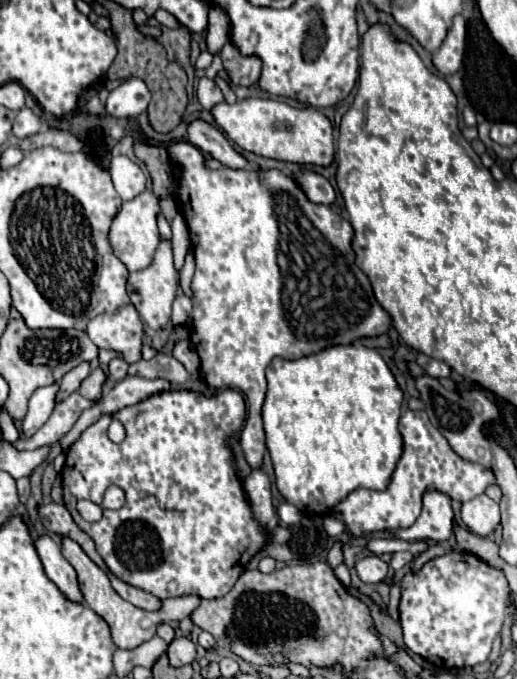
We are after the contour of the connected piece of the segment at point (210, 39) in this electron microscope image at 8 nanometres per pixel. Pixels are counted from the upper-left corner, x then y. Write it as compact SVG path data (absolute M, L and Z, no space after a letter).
M210 7L210 15L208 15L208 35L206 35L206 43L208 43L208 51L210 53L218 53L222 49L224 43L228 43L228 15L218 9L218 7Z

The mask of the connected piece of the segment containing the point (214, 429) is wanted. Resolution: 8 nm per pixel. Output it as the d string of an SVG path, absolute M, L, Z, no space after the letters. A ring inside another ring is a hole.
M224 389L216 395L204 395L198 391L164 391L112 415L102 415L68 449L62 469L64 505L72 513L76 525L94 539L96 551L116 577L156 595L158 599L182 595L220 599L238 581L248 561L270 543L268 531L254 517L252 505L234 467L234 453L228 447L228 439L240 431L244 419L246 405L242 395L234 389ZM112 419L122 421L126 429L126 439L122 443L112 443L108 439L108 425ZM110 485L118 485L126 491L126 505L118 511L104 509L98 523L86 523L76 511L76 501L90 499L100 505L104 491Z

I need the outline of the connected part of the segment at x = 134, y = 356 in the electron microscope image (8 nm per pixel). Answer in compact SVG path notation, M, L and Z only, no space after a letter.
M126 305L114 315L98 315L88 323L88 337L98 349L116 349L128 363L140 361L142 333L142 321L134 305Z

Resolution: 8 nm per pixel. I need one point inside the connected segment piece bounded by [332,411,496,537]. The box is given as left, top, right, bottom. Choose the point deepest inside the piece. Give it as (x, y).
(428, 462)

